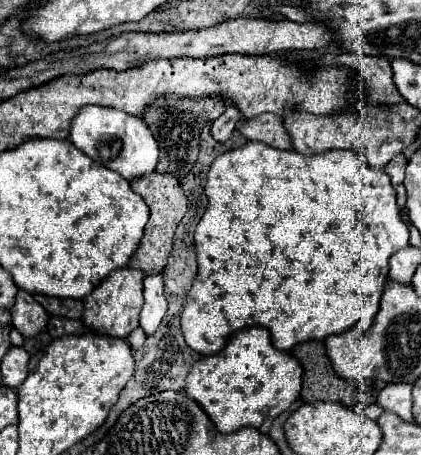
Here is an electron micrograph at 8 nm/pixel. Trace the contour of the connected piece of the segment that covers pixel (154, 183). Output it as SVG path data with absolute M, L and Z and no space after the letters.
M148 174L146 178L136 178L136 182L130 182L132 190L136 194L140 194L144 198L144 202L150 208L150 220L144 228L144 236L142 242L138 246L138 250L132 254L128 268L136 268L142 270L144 276L152 276L152 274L160 274L162 268L166 266L166 258L172 250L172 240L174 240L174 230L180 224L180 220L184 218L186 210L188 210L188 202L186 196L178 184L178 180L170 174Z

